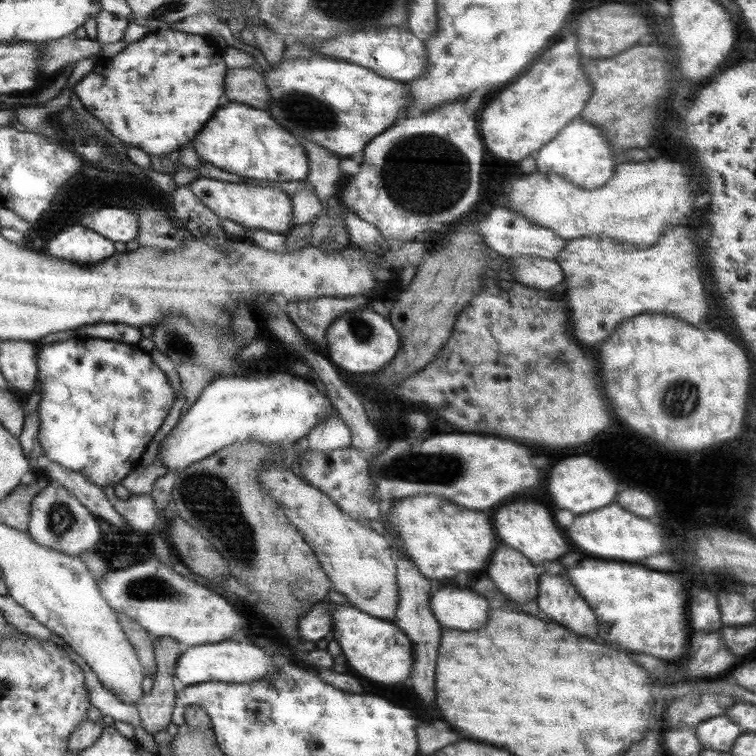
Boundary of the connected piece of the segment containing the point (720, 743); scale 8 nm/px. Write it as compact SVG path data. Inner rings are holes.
M718 715L697 724L695 735L704 749L729 752L741 731L729 716Z

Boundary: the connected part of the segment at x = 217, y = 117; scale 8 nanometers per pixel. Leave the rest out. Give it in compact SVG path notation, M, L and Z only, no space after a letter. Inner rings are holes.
M230 101L214 113L201 132L202 136L198 136L198 140L194 140L194 144L192 144L194 152L201 160L210 162L212 166L216 166L224 172L238 174L238 176L244 176L250 180L275 180L278 182L304 181L309 176L310 164L306 148L293 133L282 128L268 111Z

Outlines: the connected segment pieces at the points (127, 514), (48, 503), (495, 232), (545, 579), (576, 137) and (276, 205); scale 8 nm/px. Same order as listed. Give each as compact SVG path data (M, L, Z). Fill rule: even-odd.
M131 495L128 500L114 502L116 513L123 522L136 532L146 532L158 524L158 514L155 502L150 495Z
M54 482L43 488L32 500L27 533L39 545L50 547L67 555L80 556L95 548L101 537L98 518L90 513L72 493Z
M506 206L490 210L485 219L478 223L477 230L480 231L485 246L492 248L502 257L530 255L555 260L566 245L566 241L556 236L549 228L532 224L527 218L517 212L512 212Z
M545 570L541 577L540 595L536 601L542 614L578 636L594 638L599 634L599 620L593 608L577 588L558 570Z
M578 116L566 126L556 139L538 151L534 158L540 173L556 173L565 176L574 186L584 190L594 190L604 186L613 178L614 158L610 154L609 140L601 135L601 129Z
M198 178L188 187L202 204L206 204L220 218L228 218L248 230L267 230L282 235L290 231L289 222L293 219L293 201L288 193L282 192L280 188L268 188L263 184L238 186L232 182L220 182L220 180L210 180L210 178Z

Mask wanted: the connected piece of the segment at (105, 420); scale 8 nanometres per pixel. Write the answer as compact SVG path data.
M76 337L39 345L37 365L37 380L40 382L37 440L46 459L84 475L90 483L102 489L122 483L140 465L146 446L172 408L175 391L168 384L164 371L150 360L139 343L132 346L111 340Z

